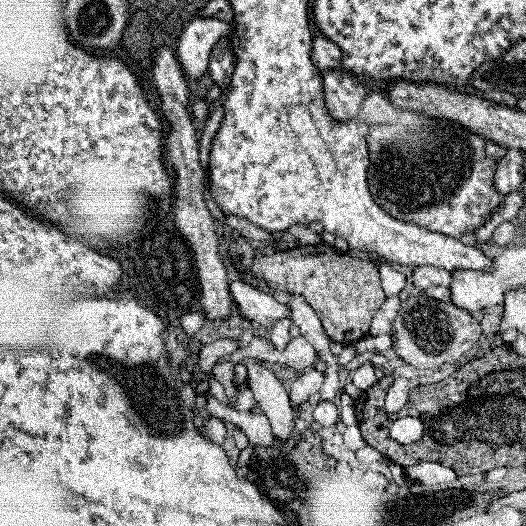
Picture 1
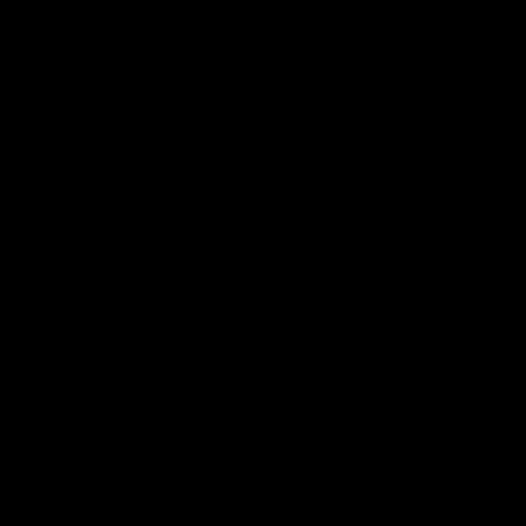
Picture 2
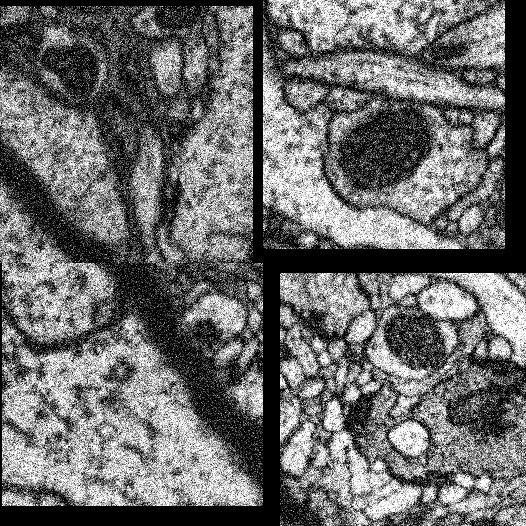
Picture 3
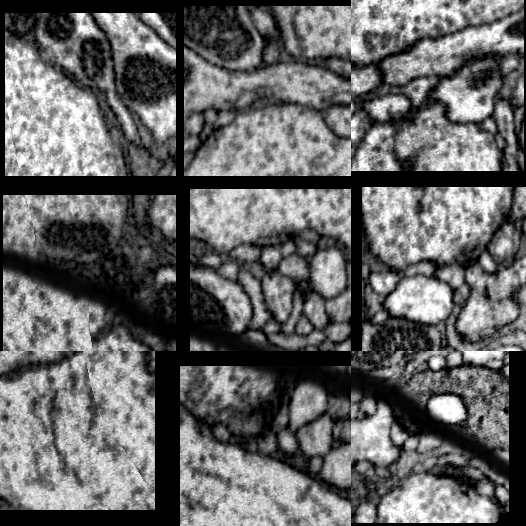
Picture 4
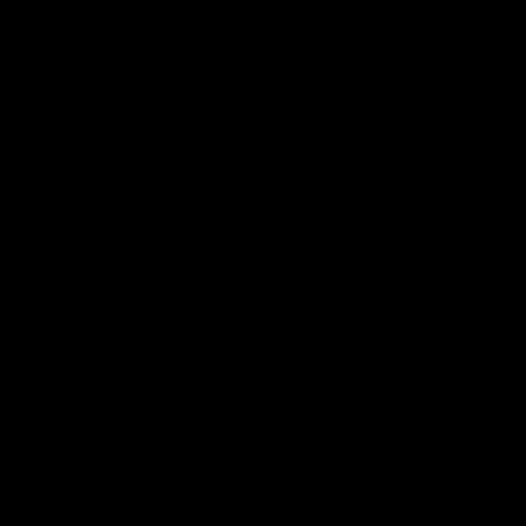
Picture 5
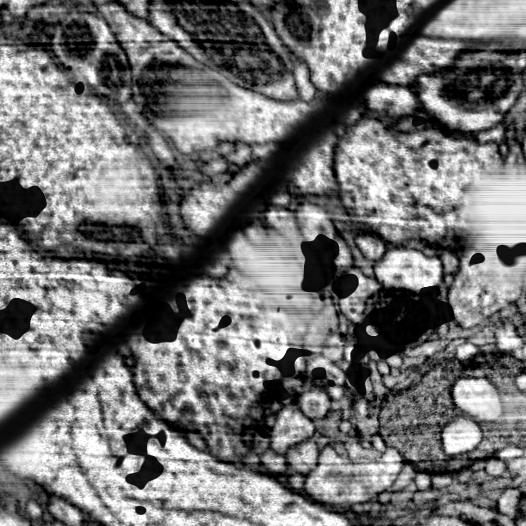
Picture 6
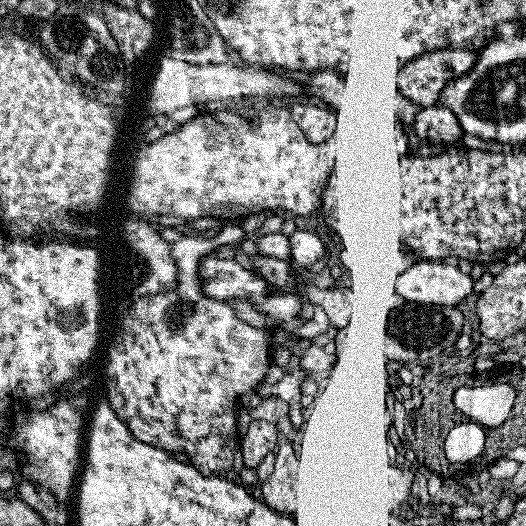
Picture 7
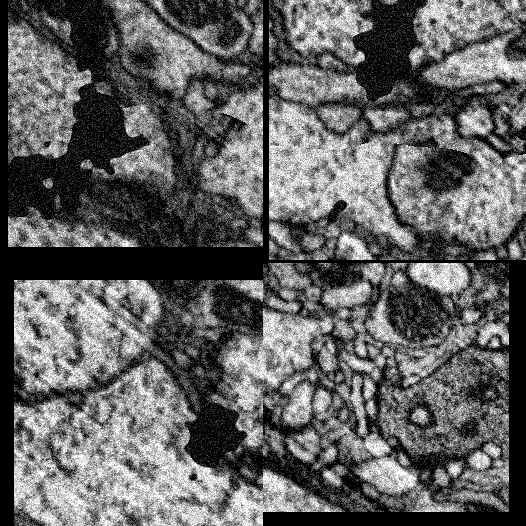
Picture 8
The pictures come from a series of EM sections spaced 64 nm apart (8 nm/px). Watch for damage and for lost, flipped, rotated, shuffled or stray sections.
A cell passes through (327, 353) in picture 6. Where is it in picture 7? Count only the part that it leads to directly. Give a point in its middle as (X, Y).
(316, 359)

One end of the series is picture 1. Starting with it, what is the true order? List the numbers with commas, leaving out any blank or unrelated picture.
1, 3, 8, 4, 6, 7

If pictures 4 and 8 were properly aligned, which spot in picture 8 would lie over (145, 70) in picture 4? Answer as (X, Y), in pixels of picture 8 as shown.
(145, 48)

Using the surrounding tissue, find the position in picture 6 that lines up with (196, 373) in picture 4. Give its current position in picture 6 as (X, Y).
(165, 372)

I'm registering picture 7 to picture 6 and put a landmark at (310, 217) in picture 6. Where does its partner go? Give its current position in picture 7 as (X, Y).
(300, 242)

